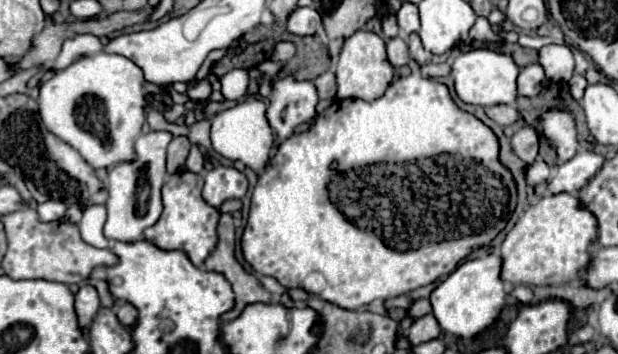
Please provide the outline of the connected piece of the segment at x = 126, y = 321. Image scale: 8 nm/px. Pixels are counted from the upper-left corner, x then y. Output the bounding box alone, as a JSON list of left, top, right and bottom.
[116,303,138,327]

